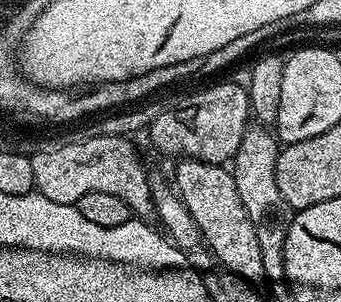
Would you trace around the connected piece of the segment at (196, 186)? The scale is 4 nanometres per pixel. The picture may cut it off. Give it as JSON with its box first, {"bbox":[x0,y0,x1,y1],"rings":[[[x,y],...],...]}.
{"bbox":[174,157,264,281],"rings":[[[186,157],[176,163],[179,164],[175,167],[174,190],[196,222],[205,247],[223,262],[220,264],[226,270],[248,281],[262,280],[264,274],[257,232],[253,229],[253,221],[249,221],[249,213],[245,213],[245,205],[241,205],[241,196],[237,194],[237,185],[230,170],[218,163]]]}

